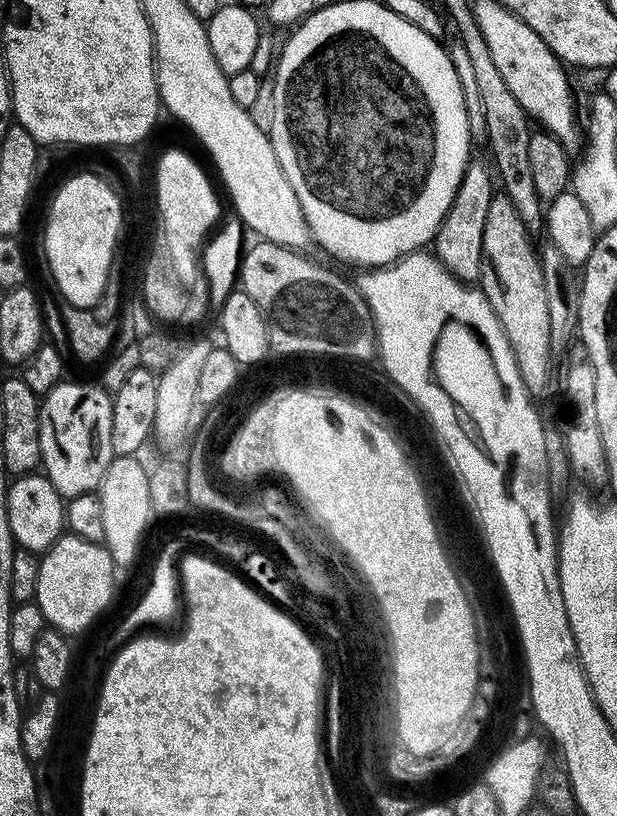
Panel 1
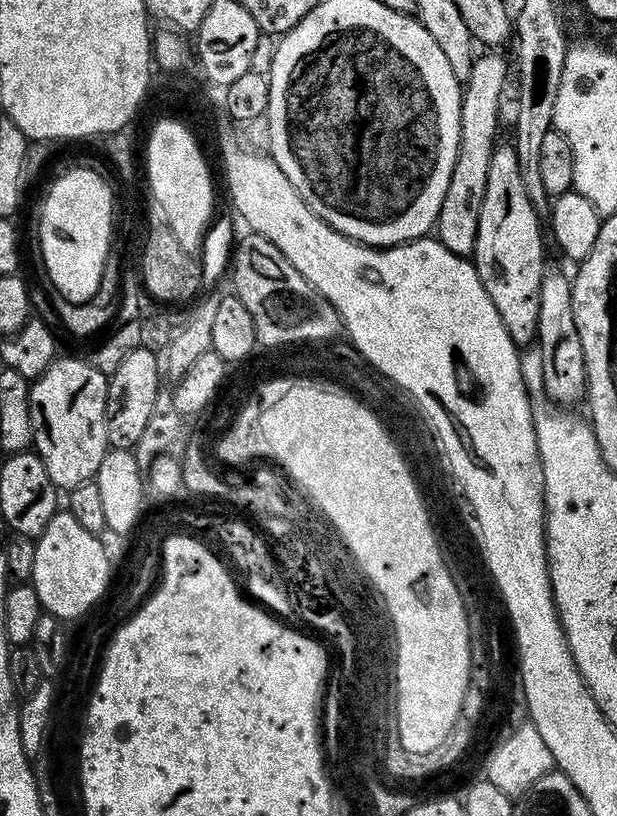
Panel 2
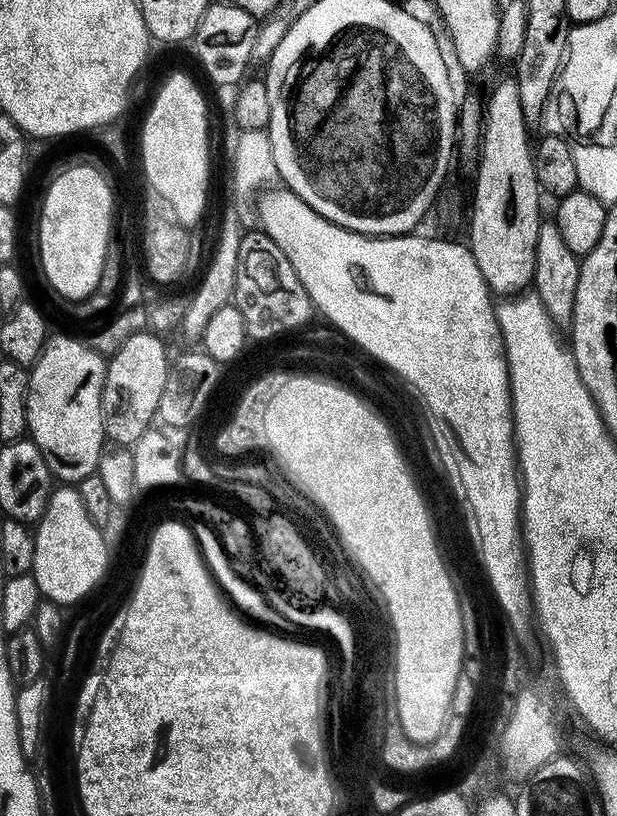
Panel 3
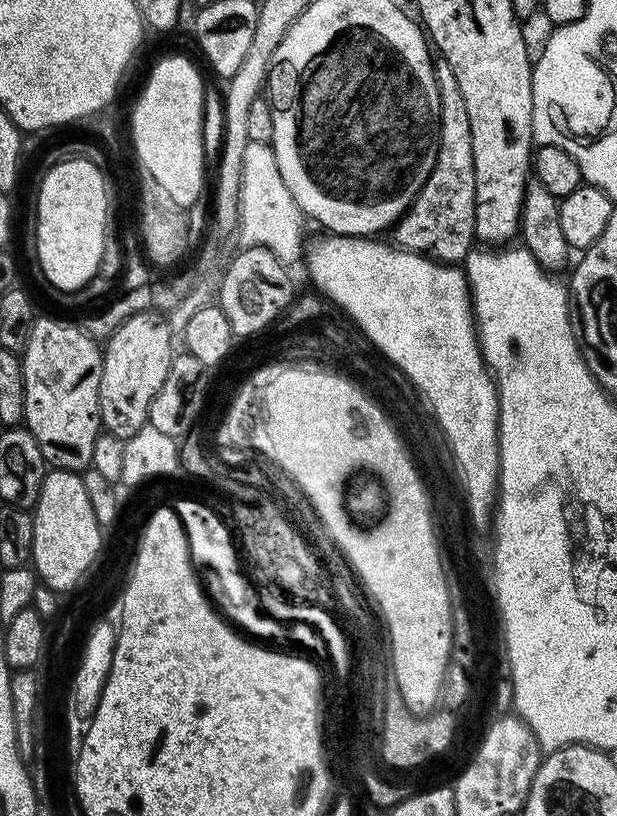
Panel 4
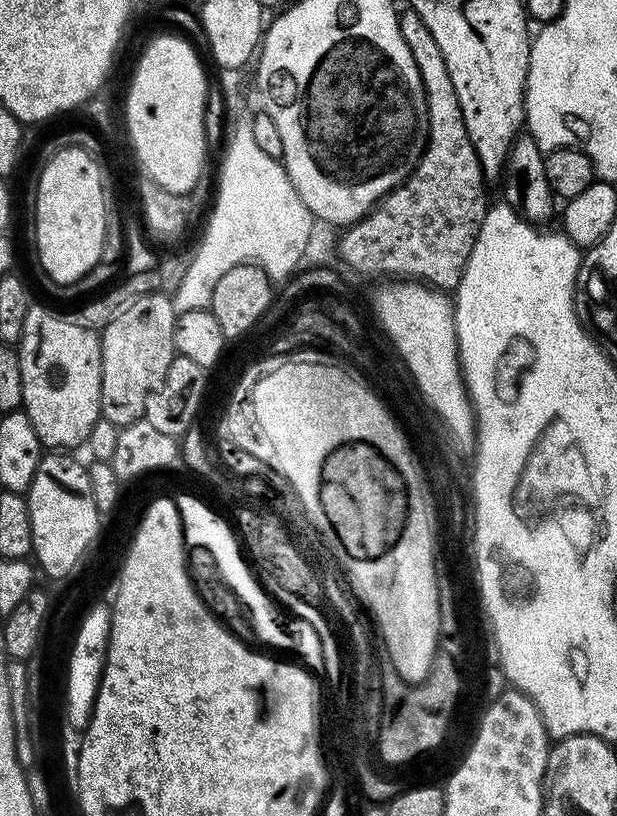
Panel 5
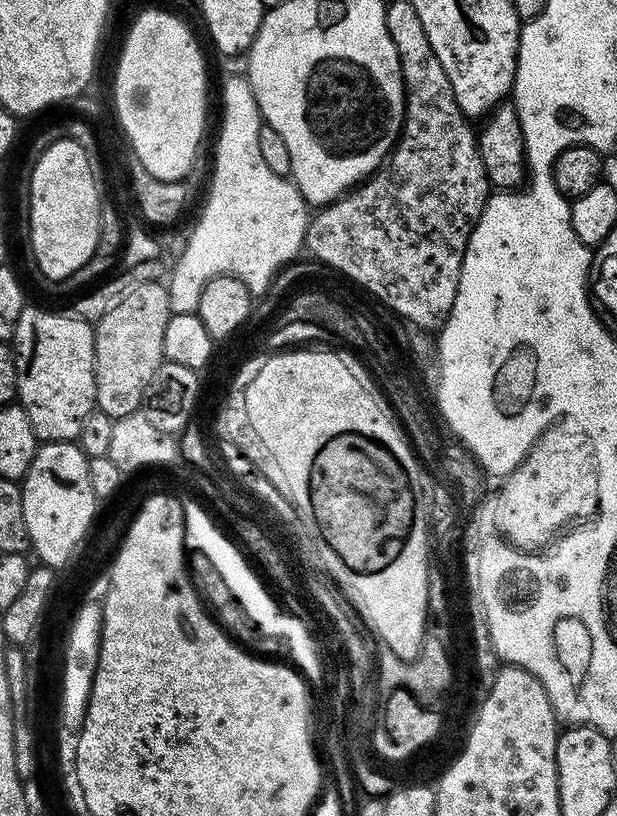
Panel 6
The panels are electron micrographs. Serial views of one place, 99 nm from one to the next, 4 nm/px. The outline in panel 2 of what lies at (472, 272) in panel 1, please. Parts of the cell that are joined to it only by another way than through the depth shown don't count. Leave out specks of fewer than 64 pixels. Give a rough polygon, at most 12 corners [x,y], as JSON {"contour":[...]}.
{"contour":[[477,55],[460,98],[454,174],[435,239],[476,250],[510,64]]}

